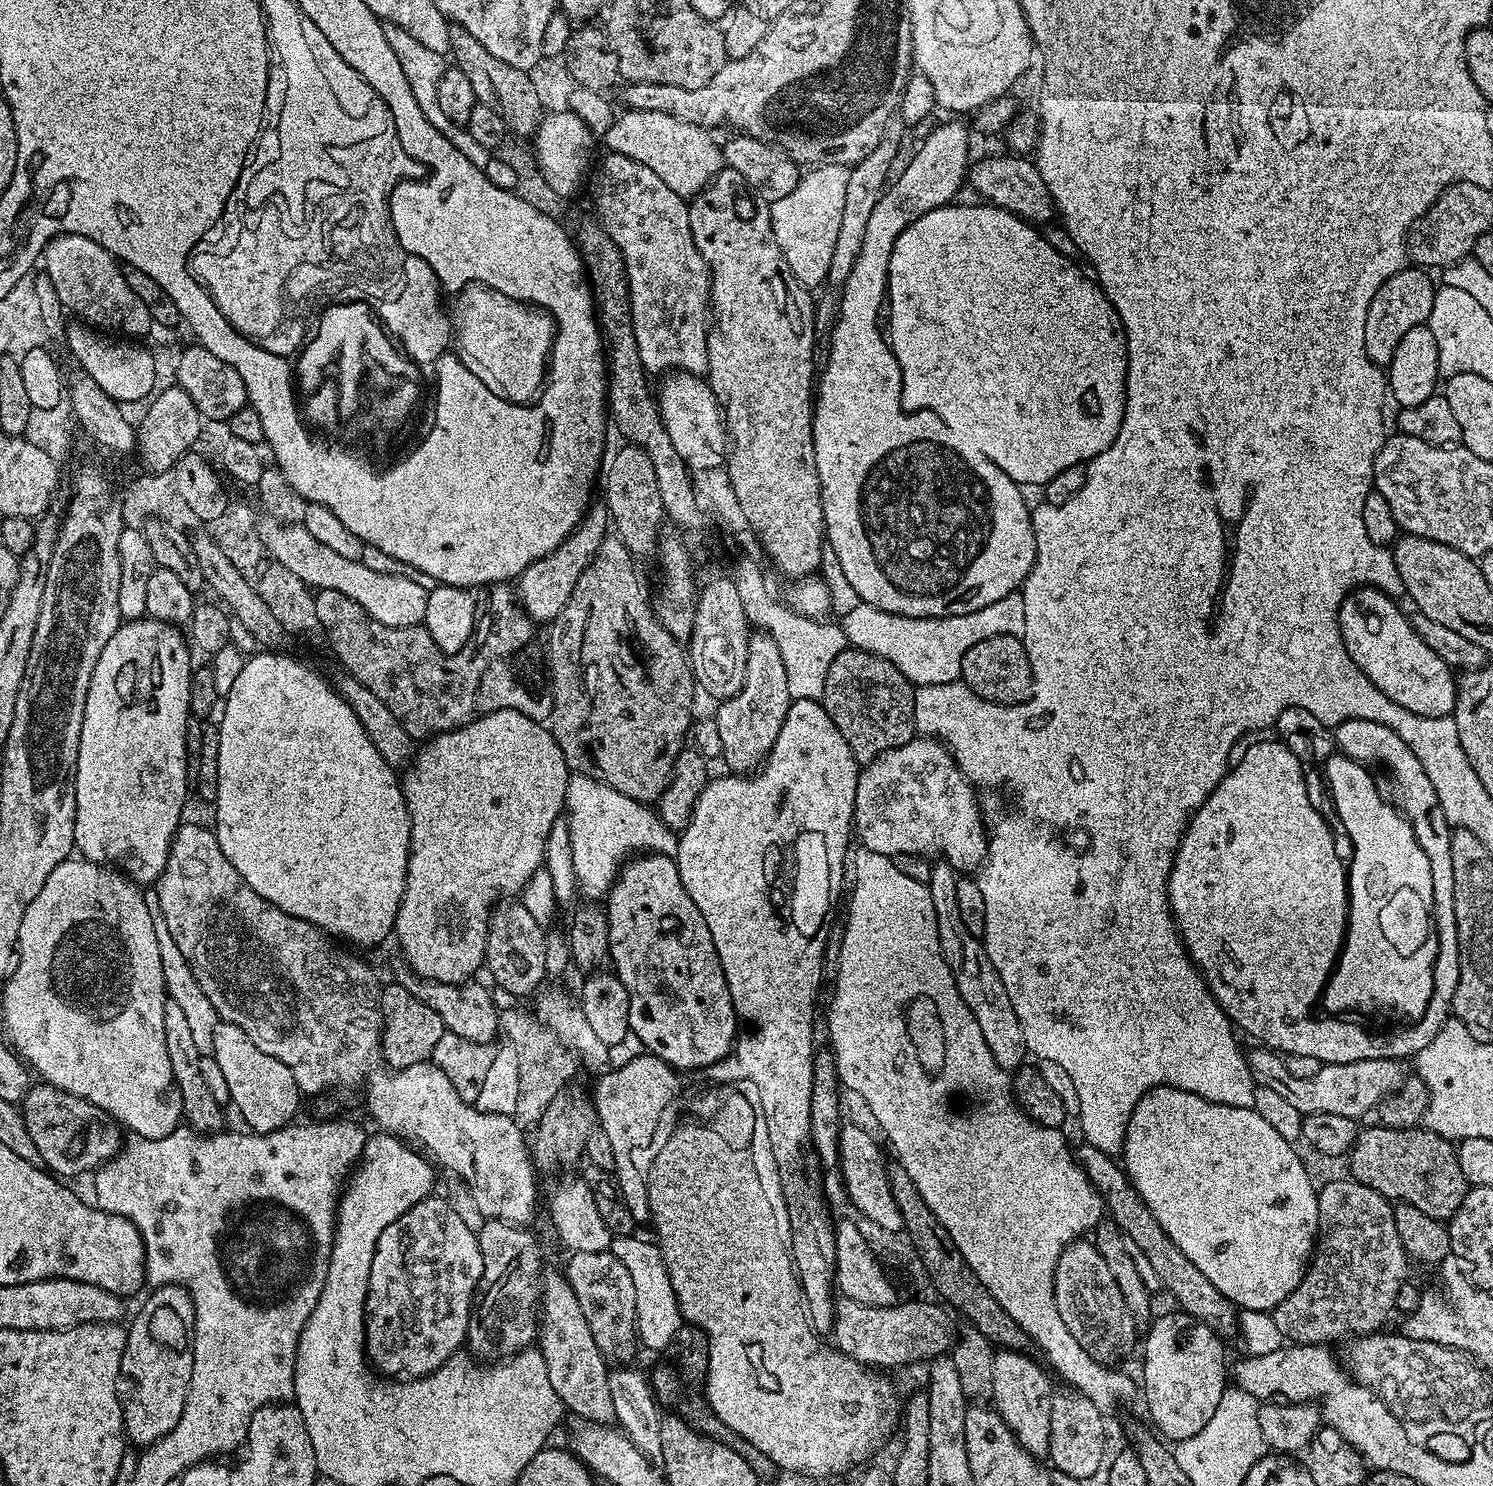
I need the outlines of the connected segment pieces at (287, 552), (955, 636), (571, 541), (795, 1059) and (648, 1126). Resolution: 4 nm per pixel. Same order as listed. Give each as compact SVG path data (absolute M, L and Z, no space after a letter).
M264 518L259 521L258 531L264 548L279 564L286 566L302 582L313 590L325 588L338 590L346 594L346 598L354 598L370 618L382 622L386 626L414 626L424 623L426 614L426 598L428 591L398 574L378 574L364 566L362 560L345 558L330 550L318 538L310 534L303 524L281 524L279 520Z
M1020 590L965 616L910 618L883 612L863 602L853 605L844 620L839 621L849 645L890 661L913 686L955 684L960 680L962 658L970 646L995 636L1023 637L1026 630L1026 602Z
M593 503L585 511L579 526L553 552L526 566L524 573L515 581L514 596L531 620L551 622L556 619L557 614L566 606L570 594L574 594L574 585L578 583L578 578L582 578L582 570L586 570L586 566L594 562L594 554L598 554L598 546L602 546L609 532L607 503Z
M793 700L792 705L790 706L790 710L786 714L786 722L782 722L782 730L778 730L778 738L774 742L774 746L770 750L770 754L768 755L768 759L764 761L762 767L755 774L723 774L724 776L720 776L717 778L709 779L707 786L702 790L702 794L698 798L698 802L694 806L694 814L692 815L692 820L690 823L684 827L684 831L679 833L678 839L680 841L680 845L678 846L678 850L675 854L676 865L678 866L678 874L682 878L682 886L686 886L686 894L690 894L690 898L694 902L694 906L698 906L698 910L702 910L702 918L706 918L706 926L710 926L710 938L714 938L714 950L718 950L718 958L722 962L722 970L726 974L726 982L728 983L728 989L730 990L730 994L732 995L732 1001L734 1002L734 1010L736 1011L736 1019L742 1025L739 1029L738 1035L736 1037L736 1043L734 1045L734 1060L736 1056L736 1062L734 1064L735 1068L740 1071L740 1076L744 1080L752 1080L753 1084L756 1085L756 1088L748 1088L748 1084L744 1080L740 1080L740 1076L736 1072L724 1072L728 1067L734 1062L733 1057L731 1055L726 1058L720 1059L716 1063L712 1063L710 1067L704 1070L704 1076L708 1078L708 1084L713 1088L712 1090L712 1101L707 1104L705 1103L704 1110L707 1114L709 1120L714 1120L716 1116L720 1116L720 1108L724 1108L724 1104L728 1104L728 1100L732 1100L732 1096L740 1096L740 1100L744 1100L744 1106L746 1106L746 1114L748 1117L752 1117L755 1115L763 1115L766 1118L766 1125L769 1126L770 1132L770 1145L771 1149L774 1152L774 1162L777 1164L778 1174L781 1176L781 1186L782 1186L782 1194L785 1195L786 1206L788 1207L788 1221L790 1222L790 1230L792 1231L792 1240L793 1240L793 1250L792 1250L792 1261L796 1263L796 1276L800 1280L800 1288L804 1291L804 1306L808 1309L808 1320L813 1322L816 1320L816 1324L820 1324L820 1328L828 1328L828 1324L832 1324L832 1314L835 1312L836 1299L837 1297L834 1295L834 1281L836 1279L836 1224L834 1220L831 1220L828 1217L828 1212L830 1213L829 1205L826 1203L826 1180L822 1175L816 1176L816 1172L812 1168L804 1168L808 1164L808 1159L811 1161L813 1159L814 1153L812 1151L812 1139L810 1138L810 1086L812 1085L812 1057L814 1055L814 1043L812 1044L812 1015L816 1012L816 991L819 990L820 984L823 985L825 983L824 978L824 951L826 950L826 942L828 941L828 930L833 927L834 920L832 920L832 904L836 904L840 900L840 891L845 891L846 888L846 880L844 884L844 864L846 868L846 857L849 855L848 852L848 836L853 835L854 825L852 822L852 815L854 814L854 794L856 793L856 778L860 775L861 765L858 764L854 758L854 754L851 753L850 746L846 744L846 740L842 738L842 733L838 730L838 727L835 726L834 722L831 721L829 714L823 708L820 700Z
M639 1053L633 1060L604 1075L592 1089L593 1104L599 1127L606 1133L614 1149L616 1179L627 1203L631 1217L638 1224L649 1221L649 1204L644 1202L644 1190L640 1180L640 1142L648 1138L654 1122L666 1102L666 1092L675 1085L674 1070L652 1053Z

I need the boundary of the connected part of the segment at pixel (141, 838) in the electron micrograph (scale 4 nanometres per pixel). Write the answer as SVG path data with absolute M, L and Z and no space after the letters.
M141 618L121 623L120 629L106 642L106 650L102 650L102 658L98 658L98 666L94 666L94 674L90 678L90 690L86 694L86 710L82 718L82 738L78 742L78 762L76 763L76 822L74 836L75 851L83 859L93 860L96 864L115 866L129 880L135 880L141 886L155 885L159 881L162 870L166 866L166 858L170 854L172 839L176 829L182 823L180 815L184 812L184 803L190 792L190 777L187 774L186 724L190 717L191 678L194 671L192 664L193 649L179 627L165 624L162 620Z

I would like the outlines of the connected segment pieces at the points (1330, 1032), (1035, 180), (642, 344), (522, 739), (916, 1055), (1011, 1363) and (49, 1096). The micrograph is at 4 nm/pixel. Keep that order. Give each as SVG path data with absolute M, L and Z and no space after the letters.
M1376 722L1376 728L1384 732L1384 756L1388 756L1388 765L1383 769L1387 775L1392 775L1392 792L1394 803L1400 809L1402 815L1410 822L1414 830L1414 838L1418 838L1418 846L1422 846L1422 851L1426 853L1426 858L1430 861L1430 878L1434 885L1434 902L1432 903L1432 923L1436 933L1436 957L1434 958L1434 990L1430 994L1430 1006L1421 1016L1415 1017L1405 1028L1400 1028L1397 1032L1392 1032L1389 1036L1371 1036L1360 1024L1316 1024L1316 1020L1311 1016L1312 1007L1317 1007L1321 999L1328 977L1332 975L1337 959L1344 947L1344 938L1348 926L1348 877L1346 875L1345 861L1340 861L1340 856L1336 853L1336 840L1332 837L1332 832L1328 829L1328 824L1324 821L1324 816L1312 805L1312 796L1308 793L1308 784L1304 779L1306 772L1303 767L1297 772L1244 772L1244 764L1238 762L1229 767L1224 773L1222 782L1218 782L1216 789L1212 791L1202 802L1202 806L1197 808L1188 822L1188 829L1184 831L1184 837L1180 839L1180 845L1176 851L1176 856L1172 860L1172 869L1168 875L1168 910L1172 914L1172 919L1176 922L1176 928L1180 932L1180 937L1184 939L1184 948L1188 952L1189 958L1195 964L1196 969L1208 983L1208 988L1212 992L1212 997L1222 1006L1222 1010L1228 1015L1229 1020L1241 1033L1253 1036L1253 1041L1259 1042L1263 1047L1271 1048L1273 1052L1287 1054L1307 1054L1309 1058L1318 1058L1321 1064L1341 1064L1348 1062L1348 1058L1354 1058L1354 1062L1366 1062L1368 1052L1402 1052L1406 1050L1409 1058L1415 1058L1428 1043L1434 1039L1434 1034L1440 1032L1440 1027L1452 1016L1452 1003L1454 1002L1454 990L1458 990L1458 974L1460 973L1460 951L1458 950L1458 922L1454 918L1454 858L1450 858L1450 838L1454 831L1448 823L1446 814L1442 814L1442 805L1438 803L1438 793L1434 791L1434 786L1430 782L1426 770L1422 770L1422 762L1414 758L1414 750L1394 734L1394 730L1388 729Z
M1003 154L1004 156L988 156L971 165L966 177L967 183L974 190L984 194L989 204L997 208L1005 208L1023 220L1029 222L1048 222L1053 219L1054 205L1050 190L1046 190L1046 182L1042 182L1042 174L1035 163L1024 154Z
M608 152L605 160L598 164L596 176L596 213L595 219L610 234L614 246L618 248L624 259L624 269L628 279L630 290L630 302L632 303L632 321L634 322L634 338L638 342L638 354L642 354L642 366L650 374L667 374L673 370L677 372L707 373L708 370L708 333L710 331L710 297L712 294L712 273L708 271L708 263L698 254L698 246L694 246L694 238L690 234L690 218L688 217L688 204L685 197L674 194L670 186L657 181L654 170L650 166L642 166L634 158L626 158L626 154Z
M498 710L478 717L474 722L455 728L453 732L439 733L427 741L424 749L414 756L416 768L409 767L402 776L404 803L412 819L412 837L408 851L408 877L404 887L404 900L398 906L394 940L400 943L404 951L403 959L412 971L423 980L441 980L447 984L463 984L471 981L476 971L485 967L486 942L488 941L488 920L492 910L505 898L516 898L523 893L530 878L544 862L546 838L552 834L552 827L561 819L566 808L566 790L570 769L558 742L551 731L541 721L526 718L518 710Z
M863 846L857 849L856 857L854 852L850 860L851 867L852 864L856 867L856 881L853 884L851 881L850 884L852 897L848 900L848 924L843 925L840 965L834 981L836 989L832 992L832 1005L828 1008L828 1036L832 1039L830 1047L836 1055L840 1083L847 1091L849 1088L864 1099L865 1106L872 1111L873 1118L880 1123L880 1128L884 1131L883 1139L892 1143L892 1148L896 1151L895 1159L904 1167L906 1174L914 1178L914 1186L918 1186L926 1206L930 1206L930 1210L938 1214L942 1226L950 1230L950 1238L954 1238L958 1250L962 1250L962 1254L968 1257L969 1264L986 1273L990 1294L998 1298L1002 1310L1006 1310L1010 1318L1019 1321L1021 1328L1027 1331L1029 1337L1034 1338L1035 1343L1037 1340L1038 1343L1044 1344L1045 1361L1050 1364L1070 1364L1072 1336L1066 1330L1066 1322L1062 1322L1058 1314L1058 1302L1054 1300L1054 1276L1065 1246L1091 1233L1096 1225L1105 1219L1104 1197L1101 1196L1100 1189L1088 1181L1088 1176L1080 1167L1080 1161L1076 1159L1073 1149L1068 1149L1068 1140L1063 1136L1064 1132L1059 1128L1044 1128L1036 1124L1017 1104L1009 1073L1000 1068L994 1060L994 1054L990 1054L990 1046L986 1046L986 1038L982 1038L982 1030L978 1030L978 1022L960 996L950 966L940 953L934 902L930 898L927 884L914 882L914 878L906 878L906 874L902 874L902 870L894 866L892 857L883 856Z
M1024 1350L996 1352L992 1367L994 1386L990 1400L995 1411L999 1412L1001 1418L1010 1426L1010 1430L1016 1435L1016 1440L1021 1446L1032 1456L1044 1458L1048 1456L1048 1447L1050 1446L1050 1406L1054 1391L1053 1377L1049 1375L1045 1365L1039 1359L1037 1359L1038 1361L1031 1360L1027 1356L1028 1354Z
M47 1082L29 1087L27 1096L22 1101L22 1111L26 1130L38 1146L43 1167L60 1178L80 1176L83 1172L95 1173L101 1164L113 1160L121 1151L121 1125L116 1123L109 1112L103 1112L94 1102L78 1098L61 1088L55 1088Z

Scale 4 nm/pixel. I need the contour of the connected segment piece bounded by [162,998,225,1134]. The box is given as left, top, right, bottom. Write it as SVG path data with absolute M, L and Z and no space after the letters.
M171 998L165 999L164 1002L162 1027L166 1033L166 1054L170 1057L170 1068L178 1090L182 1094L182 1110L187 1127L201 1134L221 1131L225 1127L225 1109L211 1096L210 1089L206 1087L206 1081L202 1079L202 1049L196 1041L197 1029L190 1026L183 1006Z

